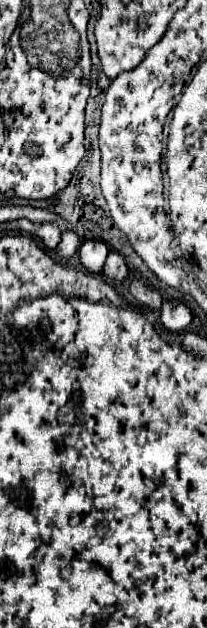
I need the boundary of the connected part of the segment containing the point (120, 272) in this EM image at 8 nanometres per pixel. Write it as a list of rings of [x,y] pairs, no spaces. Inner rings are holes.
[[[116,252],[108,254],[106,266],[104,266],[104,276],[112,282],[124,282],[128,278],[128,268],[120,254],[116,254]]]

